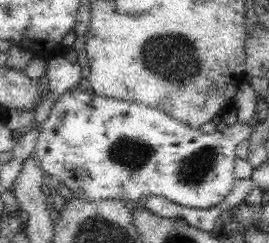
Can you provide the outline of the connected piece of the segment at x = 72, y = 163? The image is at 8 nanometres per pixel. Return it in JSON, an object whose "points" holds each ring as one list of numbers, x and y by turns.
{"points":[[78,86,54,102,47,120,38,128,29,157,40,166,44,176,50,176,59,186,85,202,116,200,131,206,158,196,179,206,207,210,229,196,236,180,235,150,243,140,249,139,252,127,237,122,227,127,223,134,215,131,207,135,181,124,161,109,94,96,90,91,81,91]]}

